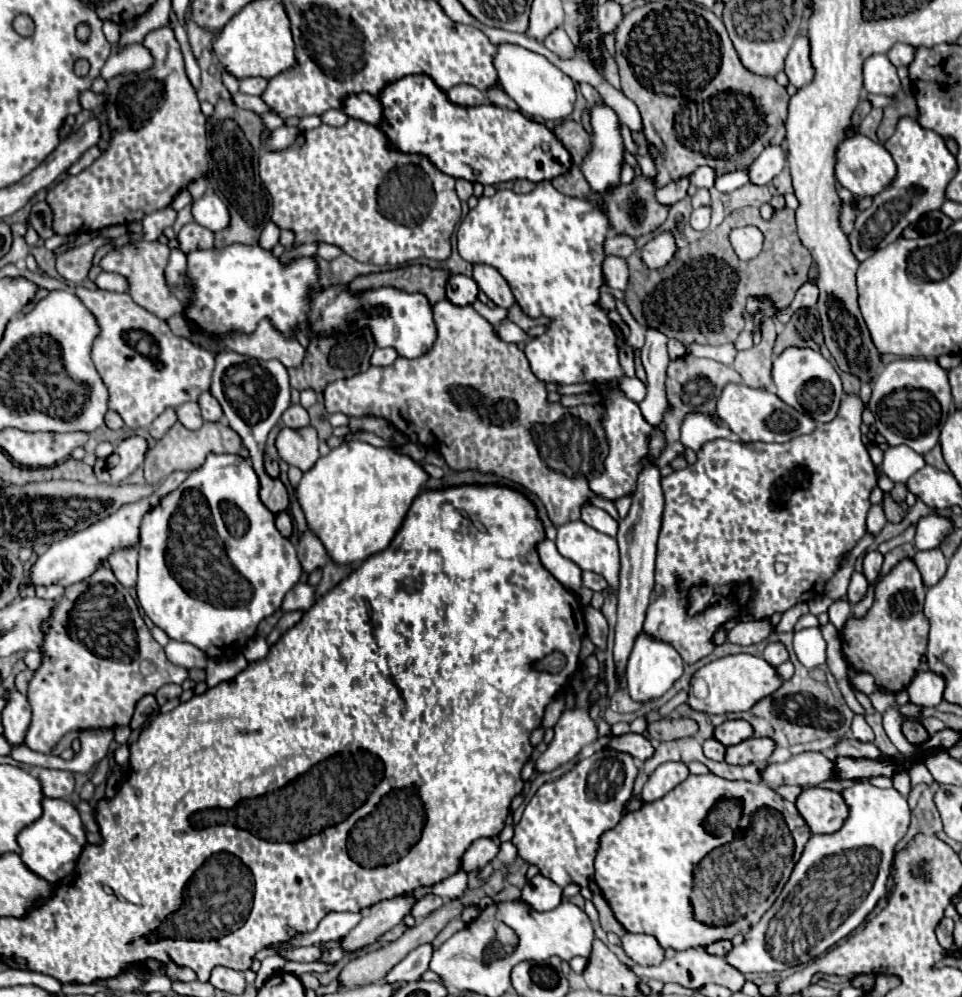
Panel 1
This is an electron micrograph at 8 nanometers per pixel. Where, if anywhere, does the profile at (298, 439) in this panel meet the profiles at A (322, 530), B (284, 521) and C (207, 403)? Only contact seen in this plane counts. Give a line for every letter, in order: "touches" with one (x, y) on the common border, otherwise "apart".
A: touches (313, 465)
B: apart
C: apart

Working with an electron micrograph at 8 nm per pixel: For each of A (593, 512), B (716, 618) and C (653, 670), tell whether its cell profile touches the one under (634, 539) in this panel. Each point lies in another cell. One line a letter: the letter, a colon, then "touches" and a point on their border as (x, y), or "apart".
A: touches (607, 513)
B: touches (656, 552)
C: touches (628, 658)

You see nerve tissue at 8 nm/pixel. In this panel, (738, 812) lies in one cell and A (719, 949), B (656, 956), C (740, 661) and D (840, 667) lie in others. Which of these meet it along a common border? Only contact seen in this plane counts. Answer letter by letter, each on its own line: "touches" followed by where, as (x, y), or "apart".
A: touches (717, 941)
B: touches (648, 934)
C: apart
D: apart

